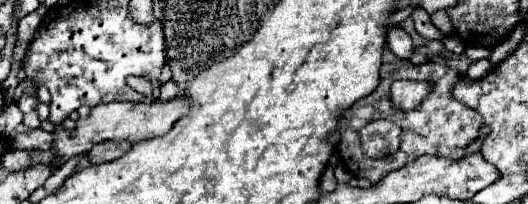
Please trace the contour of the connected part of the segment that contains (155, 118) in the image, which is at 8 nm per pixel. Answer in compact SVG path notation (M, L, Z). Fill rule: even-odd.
M172 99L168 103L154 101L150 105L146 103L106 103L106 105L96 105L90 109L88 117L80 117L74 125L72 131L66 131L64 127L54 129L54 145L52 145L52 155L54 161L50 167L60 167L72 157L86 155L96 143L104 141L128 141L128 143L138 143L142 139L152 139L168 133L172 125L186 115L188 103L184 99Z

